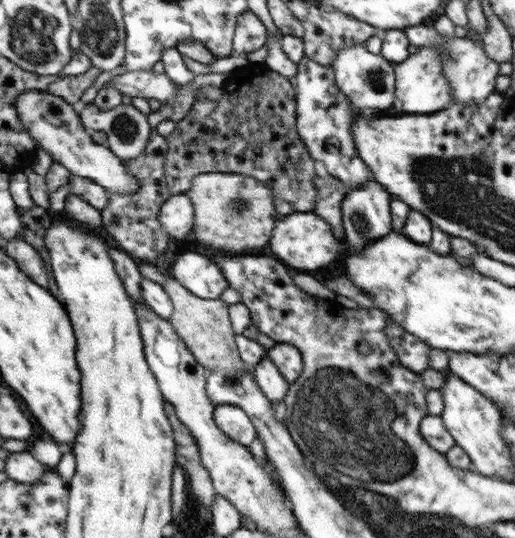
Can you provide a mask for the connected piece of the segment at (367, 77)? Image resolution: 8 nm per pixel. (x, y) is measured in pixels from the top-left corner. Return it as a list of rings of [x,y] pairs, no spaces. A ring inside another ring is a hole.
[[[364,44],[352,45],[336,53],[336,59],[332,61],[335,82],[340,91],[348,98],[356,108],[371,107],[372,109],[388,109],[394,107],[394,70],[382,54],[369,52]]]

